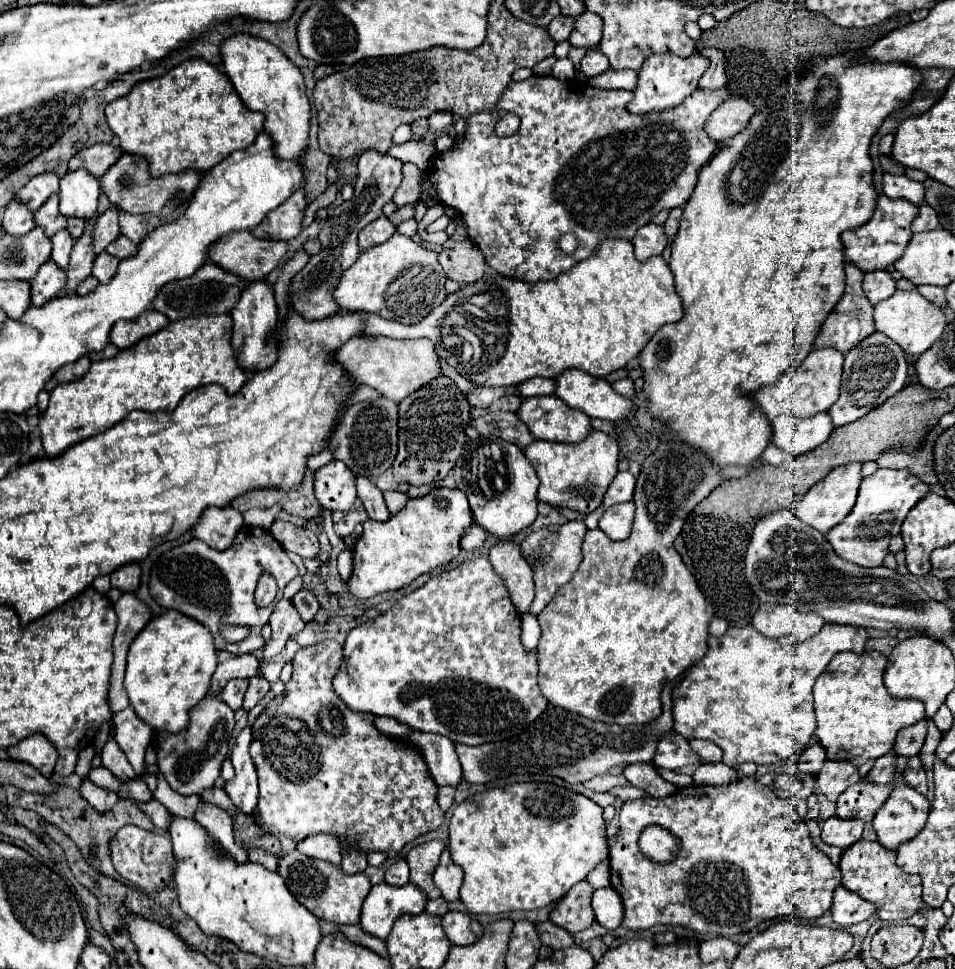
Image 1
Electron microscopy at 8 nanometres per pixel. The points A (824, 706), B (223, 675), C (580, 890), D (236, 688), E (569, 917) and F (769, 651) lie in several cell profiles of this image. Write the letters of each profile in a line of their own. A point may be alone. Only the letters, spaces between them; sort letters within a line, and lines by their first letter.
A
B
C E
D
F

